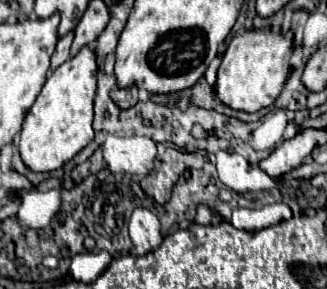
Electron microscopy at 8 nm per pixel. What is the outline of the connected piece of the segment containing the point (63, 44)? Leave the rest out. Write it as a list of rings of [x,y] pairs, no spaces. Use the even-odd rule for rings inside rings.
[[[72,33],[64,35],[64,37],[58,41],[58,45],[56,45],[56,51],[54,51],[54,55],[52,55],[50,71],[58,69],[58,67],[60,67],[64,61],[68,61],[68,57],[70,57],[70,45],[72,45]]]

